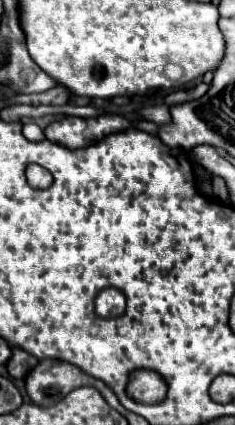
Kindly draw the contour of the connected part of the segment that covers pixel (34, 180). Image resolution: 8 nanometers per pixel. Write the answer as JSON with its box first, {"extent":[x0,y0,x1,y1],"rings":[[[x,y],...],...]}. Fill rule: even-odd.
{"extent":[25,165,53,189],"rings":[[[29,165],[25,175],[27,175],[29,185],[37,187],[37,189],[45,189],[45,187],[49,187],[53,183],[51,173],[49,171],[41,171],[41,167],[37,167],[37,165]]]}

